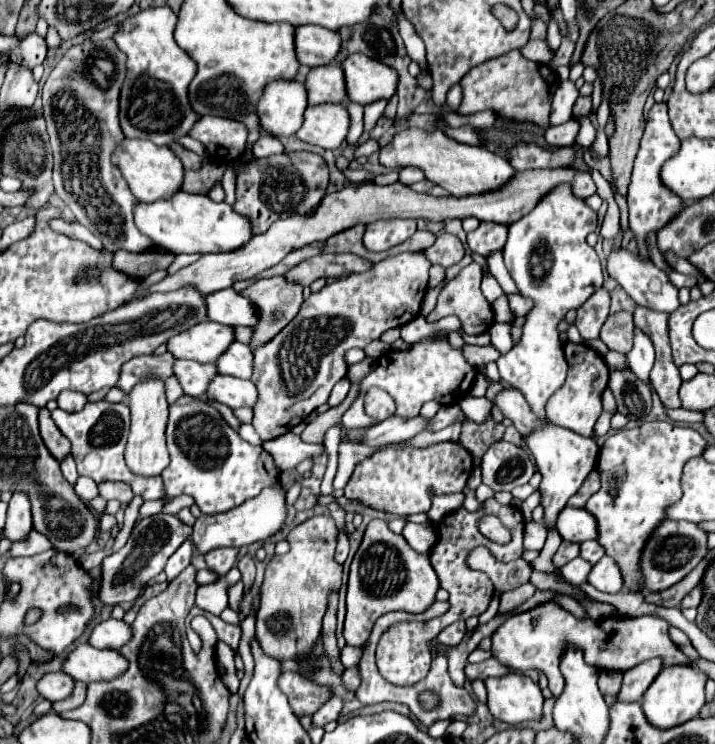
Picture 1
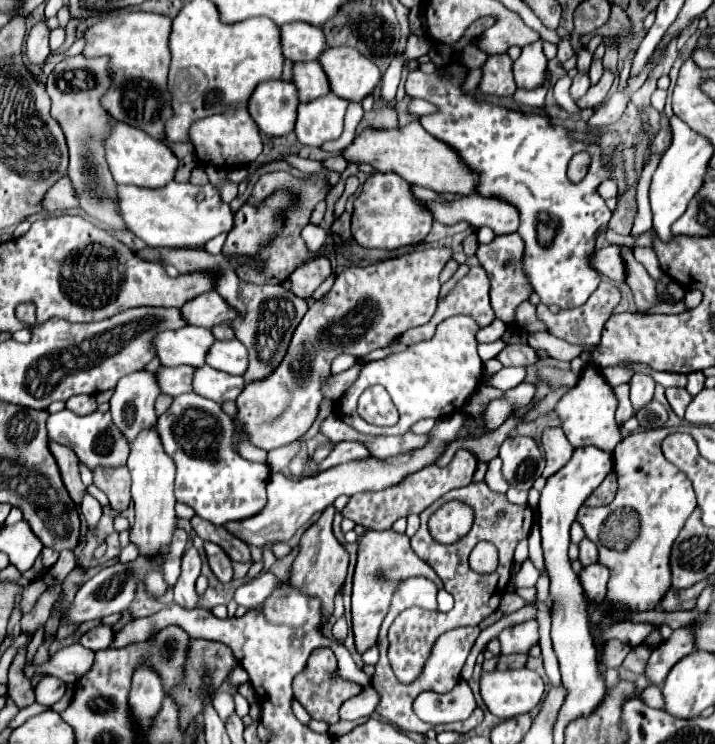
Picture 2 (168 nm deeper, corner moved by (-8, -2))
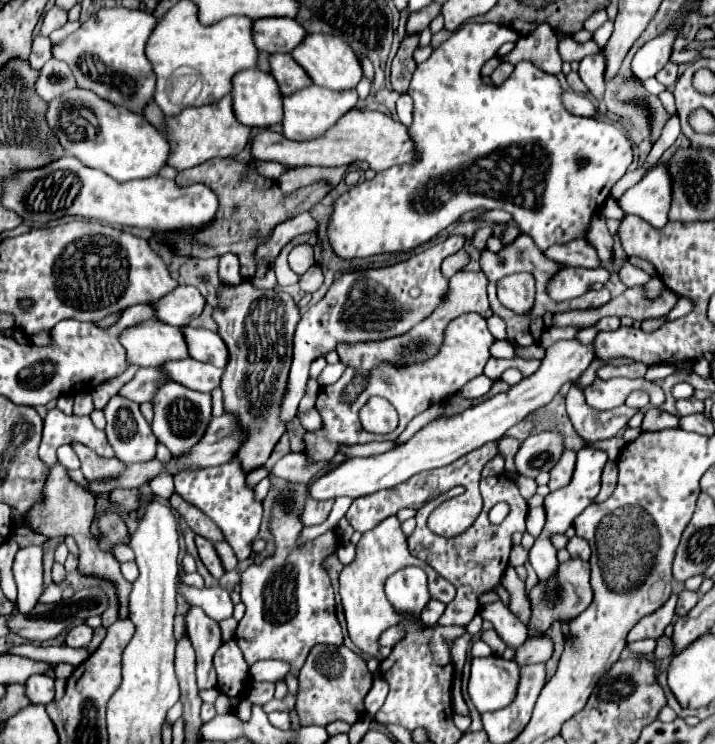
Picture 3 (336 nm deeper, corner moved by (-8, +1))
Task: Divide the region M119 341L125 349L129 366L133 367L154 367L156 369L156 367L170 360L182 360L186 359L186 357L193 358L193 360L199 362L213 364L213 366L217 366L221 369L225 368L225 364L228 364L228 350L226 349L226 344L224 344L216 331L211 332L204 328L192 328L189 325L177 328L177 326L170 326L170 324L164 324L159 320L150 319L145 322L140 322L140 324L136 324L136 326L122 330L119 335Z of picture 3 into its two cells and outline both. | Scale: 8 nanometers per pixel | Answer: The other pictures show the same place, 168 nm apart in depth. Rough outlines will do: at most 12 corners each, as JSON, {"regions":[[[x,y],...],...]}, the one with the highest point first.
{"regions":[[[150,319],[120,332],[129,366],[189,357],[181,328]],[[181,326],[189,358],[225,368],[228,350],[216,331]]]}

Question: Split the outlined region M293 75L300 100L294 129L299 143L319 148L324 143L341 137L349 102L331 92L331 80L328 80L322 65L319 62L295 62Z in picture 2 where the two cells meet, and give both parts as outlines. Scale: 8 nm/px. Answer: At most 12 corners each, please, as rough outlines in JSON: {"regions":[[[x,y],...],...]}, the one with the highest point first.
{"regions":[[[295,62],[298,98],[309,103],[331,93],[319,62]],[[332,92],[300,102],[299,143],[319,148],[341,137],[348,106]]]}

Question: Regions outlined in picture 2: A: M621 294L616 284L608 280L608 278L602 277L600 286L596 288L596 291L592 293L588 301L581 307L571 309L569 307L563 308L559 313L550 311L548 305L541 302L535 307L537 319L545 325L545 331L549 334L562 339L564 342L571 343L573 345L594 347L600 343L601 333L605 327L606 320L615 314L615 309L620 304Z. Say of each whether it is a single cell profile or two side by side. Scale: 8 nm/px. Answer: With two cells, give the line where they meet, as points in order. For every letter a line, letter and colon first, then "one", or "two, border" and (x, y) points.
A: one

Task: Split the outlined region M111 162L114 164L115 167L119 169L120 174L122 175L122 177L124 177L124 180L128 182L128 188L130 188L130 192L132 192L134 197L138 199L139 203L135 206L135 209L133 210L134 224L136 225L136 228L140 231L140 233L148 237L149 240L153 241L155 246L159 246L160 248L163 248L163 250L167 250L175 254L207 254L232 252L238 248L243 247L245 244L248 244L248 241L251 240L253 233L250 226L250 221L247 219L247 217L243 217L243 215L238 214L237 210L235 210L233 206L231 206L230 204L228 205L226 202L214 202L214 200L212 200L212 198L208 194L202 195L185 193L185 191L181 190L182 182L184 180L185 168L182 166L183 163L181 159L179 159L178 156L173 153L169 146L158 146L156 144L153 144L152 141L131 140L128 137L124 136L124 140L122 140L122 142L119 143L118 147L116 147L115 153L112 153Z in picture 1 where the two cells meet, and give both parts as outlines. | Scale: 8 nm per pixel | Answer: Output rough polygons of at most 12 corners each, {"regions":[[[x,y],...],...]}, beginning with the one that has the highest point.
{"regions":[[[124,140],[111,162],[138,202],[169,199],[185,168],[169,146]],[[180,190],[139,202],[140,233],[175,254],[232,252],[247,217]]]}

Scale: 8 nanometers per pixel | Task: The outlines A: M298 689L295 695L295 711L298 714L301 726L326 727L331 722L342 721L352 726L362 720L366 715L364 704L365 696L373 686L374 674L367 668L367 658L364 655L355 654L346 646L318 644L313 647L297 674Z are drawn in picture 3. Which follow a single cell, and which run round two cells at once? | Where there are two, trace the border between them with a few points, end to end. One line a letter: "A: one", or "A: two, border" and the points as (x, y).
A: one

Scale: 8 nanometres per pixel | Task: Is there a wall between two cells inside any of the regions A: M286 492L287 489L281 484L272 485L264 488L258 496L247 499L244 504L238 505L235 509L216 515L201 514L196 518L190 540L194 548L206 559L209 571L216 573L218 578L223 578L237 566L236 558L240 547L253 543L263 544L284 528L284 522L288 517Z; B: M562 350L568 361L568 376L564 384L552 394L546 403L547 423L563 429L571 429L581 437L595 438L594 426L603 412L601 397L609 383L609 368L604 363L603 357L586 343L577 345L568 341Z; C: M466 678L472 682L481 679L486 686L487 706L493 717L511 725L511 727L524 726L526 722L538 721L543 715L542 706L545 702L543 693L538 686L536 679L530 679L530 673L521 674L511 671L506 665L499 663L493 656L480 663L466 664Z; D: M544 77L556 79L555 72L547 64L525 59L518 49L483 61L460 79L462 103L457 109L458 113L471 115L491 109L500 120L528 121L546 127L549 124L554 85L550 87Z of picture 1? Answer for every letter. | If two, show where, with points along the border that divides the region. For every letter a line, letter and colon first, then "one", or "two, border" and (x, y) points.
A: two, border (238, 548), (232, 546), (216, 547), (203, 555)
B: one
C: two, border (510, 671), (498, 677), (490, 676), (482, 682)
D: one

